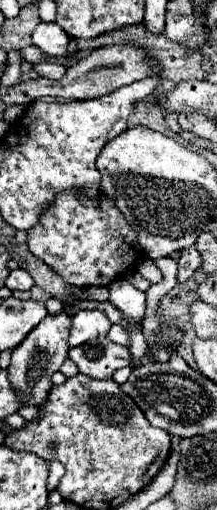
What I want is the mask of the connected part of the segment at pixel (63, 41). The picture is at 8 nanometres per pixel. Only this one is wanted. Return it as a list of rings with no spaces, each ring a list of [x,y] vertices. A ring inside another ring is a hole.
[[[39,23],[33,31],[33,45],[39,47],[49,57],[67,57],[69,35],[55,23]]]

